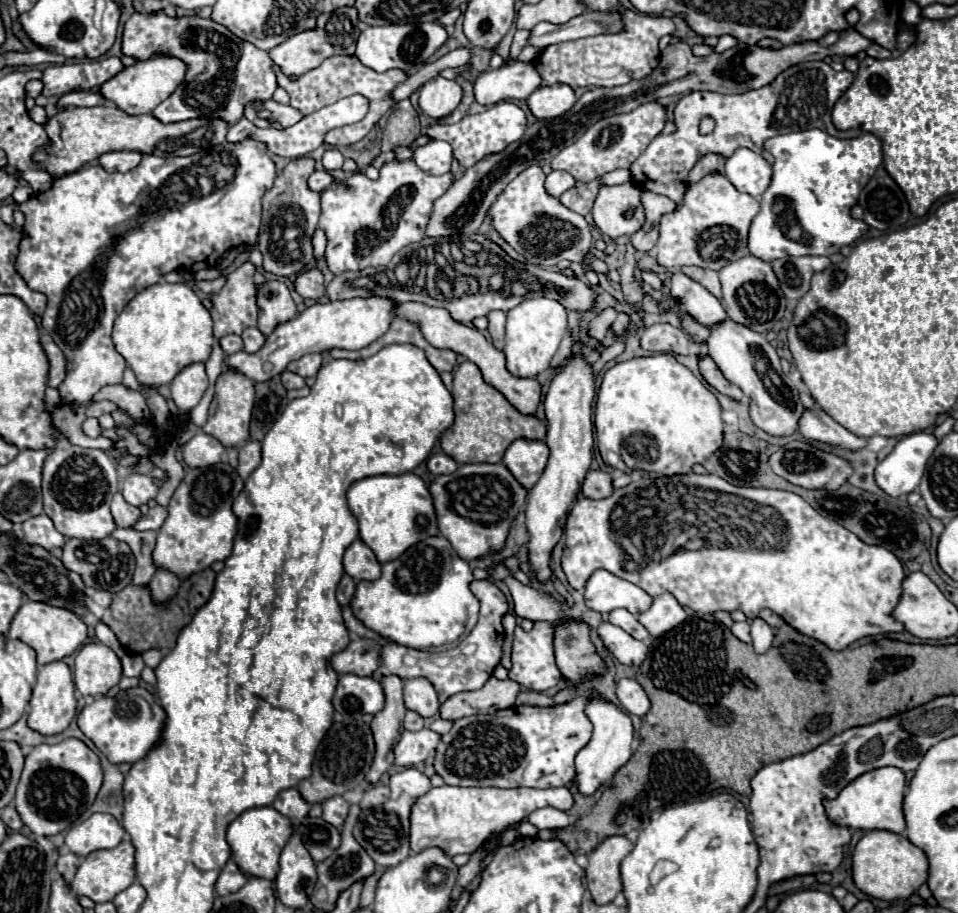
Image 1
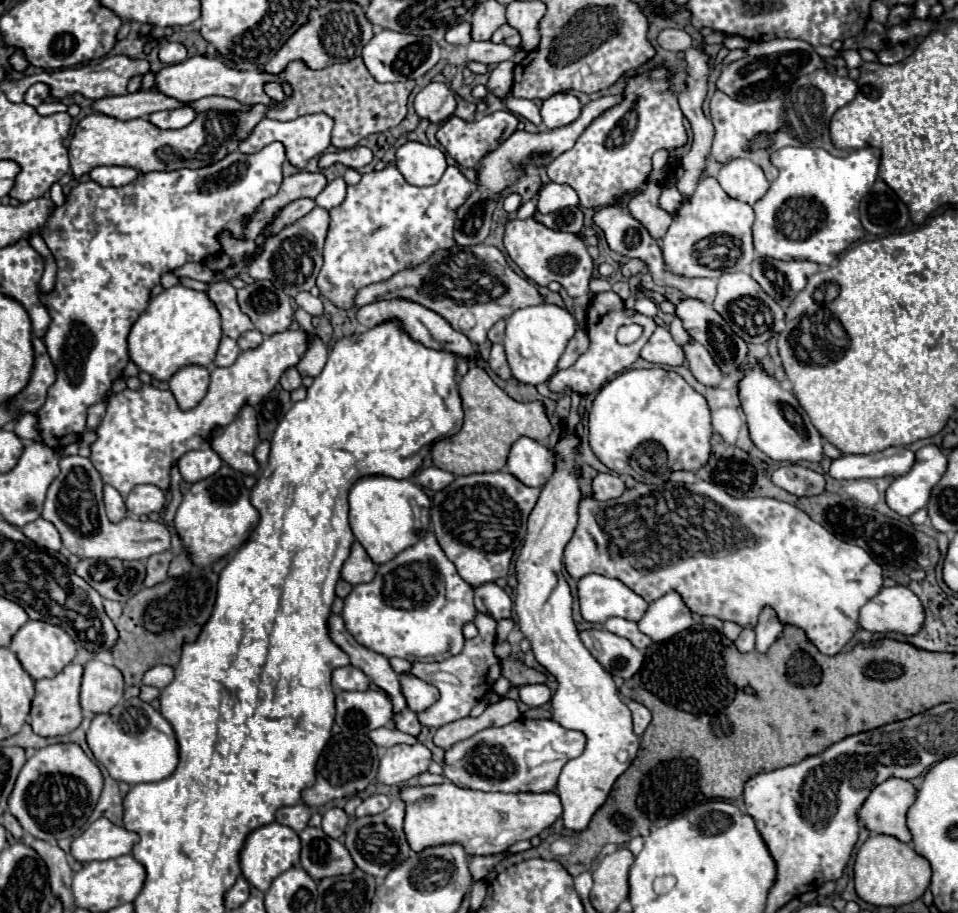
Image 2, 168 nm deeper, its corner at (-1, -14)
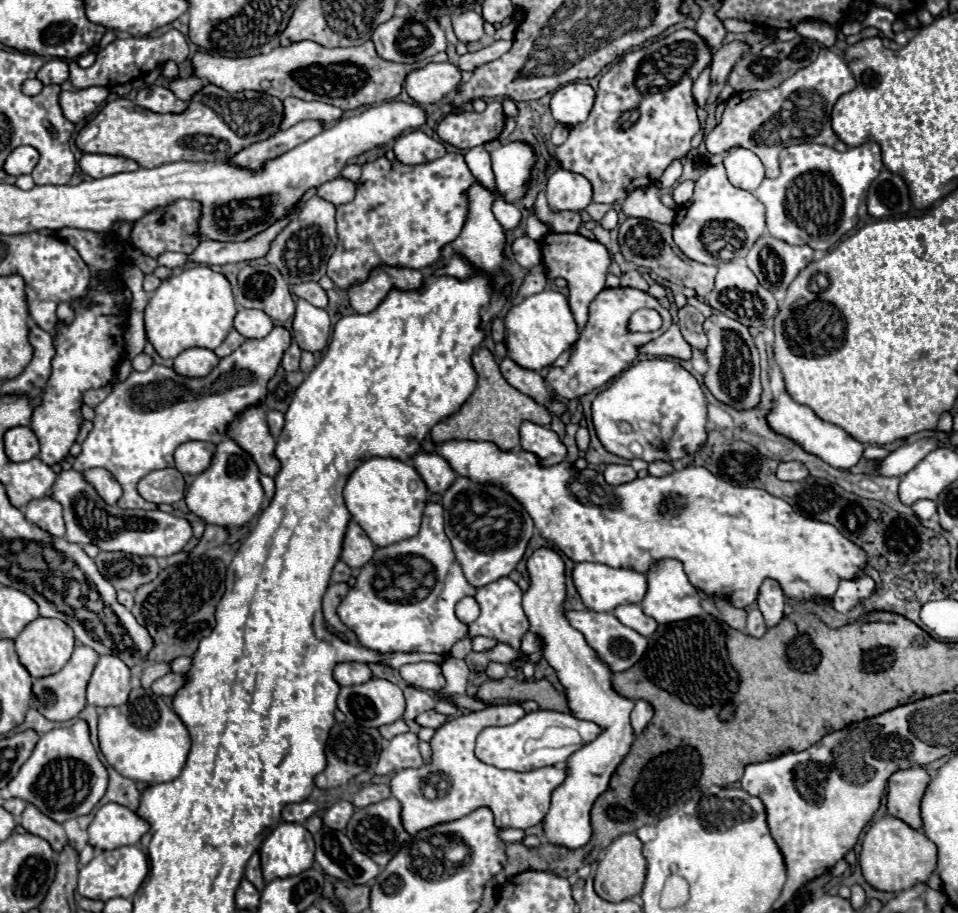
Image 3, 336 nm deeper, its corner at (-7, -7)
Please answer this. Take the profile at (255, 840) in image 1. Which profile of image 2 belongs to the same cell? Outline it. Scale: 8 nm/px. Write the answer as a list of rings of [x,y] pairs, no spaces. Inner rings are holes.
[[[272,822],[272,824],[266,824],[266,826],[254,830],[246,838],[246,844],[240,852],[242,874],[260,892],[266,892],[278,874],[286,872],[288,868],[292,868],[296,864],[300,864],[300,838],[292,828],[286,828],[278,822]]]

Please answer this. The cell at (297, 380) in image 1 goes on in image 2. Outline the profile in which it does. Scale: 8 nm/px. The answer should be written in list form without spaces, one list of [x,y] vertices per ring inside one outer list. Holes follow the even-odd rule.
[[[288,368],[288,370],[282,374],[280,384],[282,384],[282,388],[284,388],[284,390],[292,392],[292,390],[296,390],[296,388],[302,384],[302,378],[300,378],[300,374],[298,374],[298,370],[296,370],[296,368]]]

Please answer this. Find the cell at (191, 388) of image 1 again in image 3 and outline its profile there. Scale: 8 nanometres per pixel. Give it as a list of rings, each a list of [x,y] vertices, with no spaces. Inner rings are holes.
[[[186,349],[174,359],[174,369],[182,377],[206,377],[218,365],[218,357],[210,349]]]

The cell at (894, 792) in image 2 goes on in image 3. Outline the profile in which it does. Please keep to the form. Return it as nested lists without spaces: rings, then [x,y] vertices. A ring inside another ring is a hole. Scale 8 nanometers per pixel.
[[[910,767],[896,771],[888,779],[886,787],[886,809],[892,817],[898,817],[912,829],[922,829],[920,799],[926,791],[930,777],[922,767]]]

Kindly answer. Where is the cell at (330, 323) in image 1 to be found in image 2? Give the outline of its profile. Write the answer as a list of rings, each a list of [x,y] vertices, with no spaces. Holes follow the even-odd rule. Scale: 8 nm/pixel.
[[[284,330],[266,336],[260,346],[240,352],[232,366],[214,368],[206,396],[192,410],[180,410],[170,390],[158,390],[150,384],[112,394],[106,416],[96,430],[96,440],[90,444],[90,462],[122,498],[138,484],[154,484],[168,490],[172,464],[182,454],[202,448],[202,440],[208,442],[214,428],[230,424],[242,406],[256,406],[278,384],[282,372],[298,364],[306,344],[308,334],[304,330]]]

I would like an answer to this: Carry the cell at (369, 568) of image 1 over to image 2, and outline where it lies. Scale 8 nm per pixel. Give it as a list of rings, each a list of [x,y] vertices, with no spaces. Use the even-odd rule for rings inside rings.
[[[354,542],[350,548],[350,556],[342,566],[342,578],[354,586],[354,584],[370,582],[374,578],[374,572],[376,572],[376,564],[370,560],[364,546],[360,542]]]

